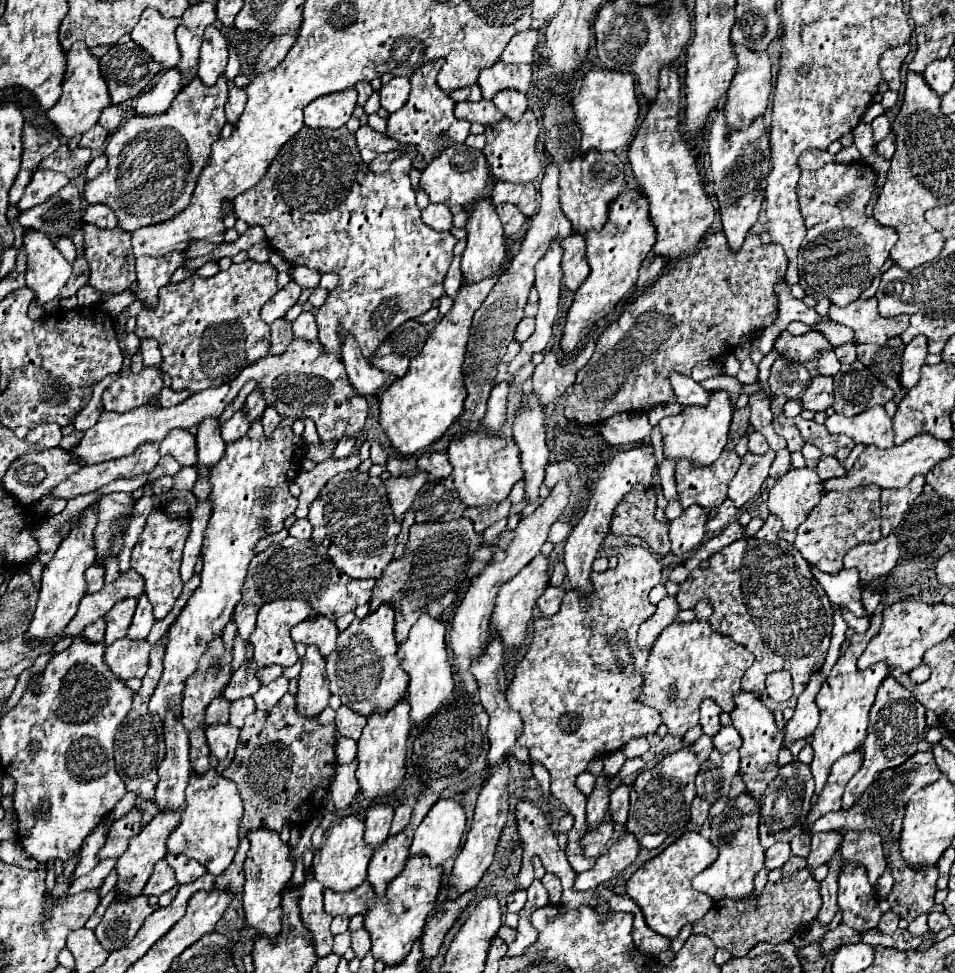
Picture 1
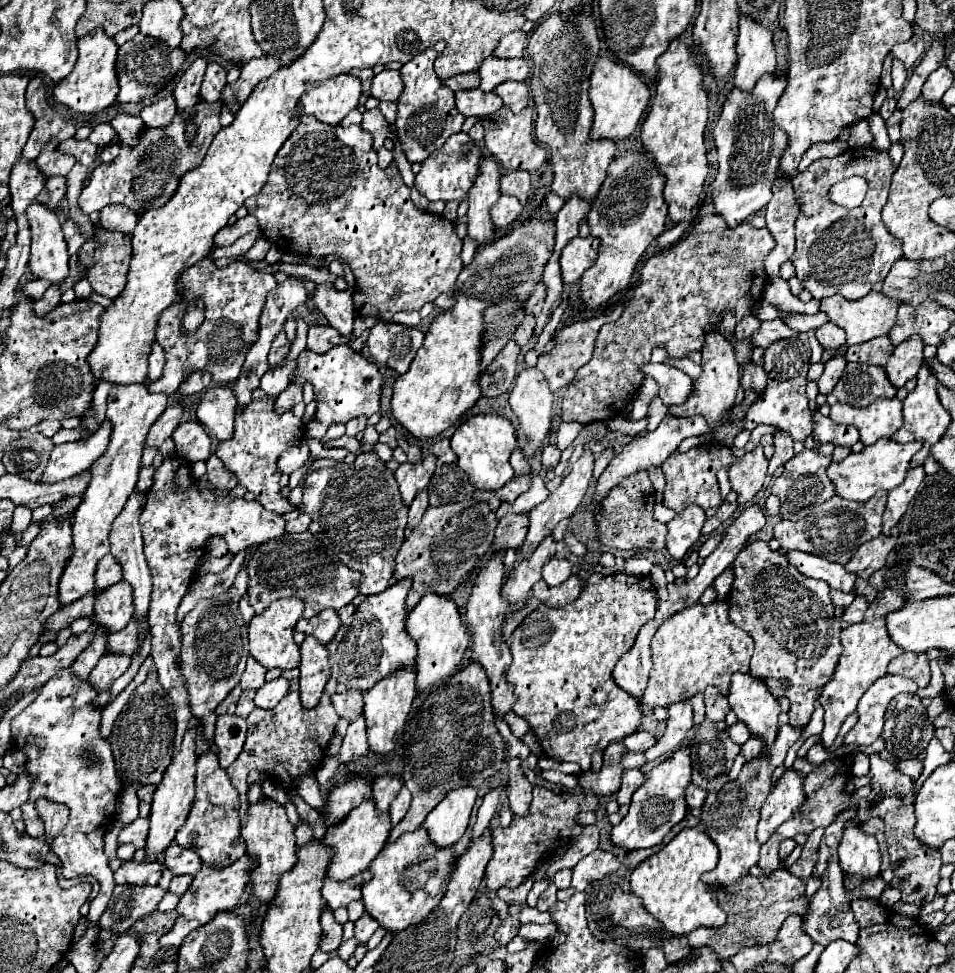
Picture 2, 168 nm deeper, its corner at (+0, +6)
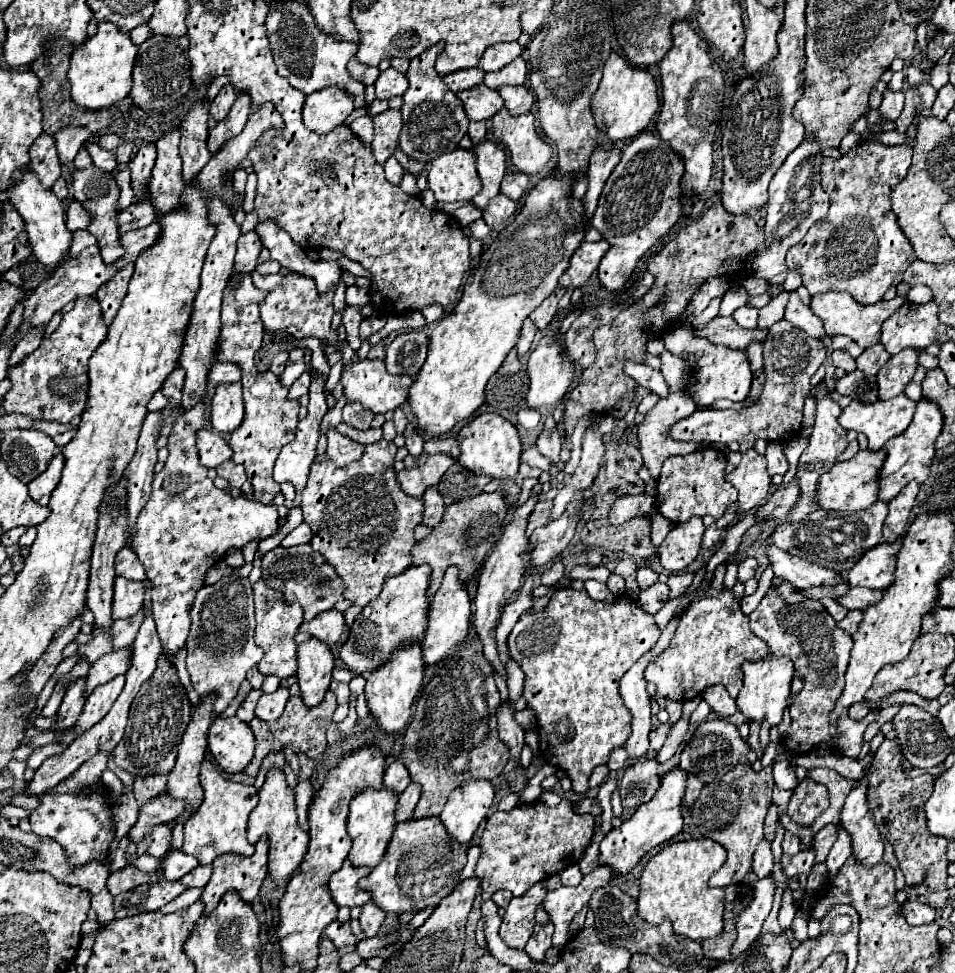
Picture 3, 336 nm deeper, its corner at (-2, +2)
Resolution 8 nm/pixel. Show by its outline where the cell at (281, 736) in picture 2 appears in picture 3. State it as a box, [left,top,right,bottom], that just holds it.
[245,691,337,777]

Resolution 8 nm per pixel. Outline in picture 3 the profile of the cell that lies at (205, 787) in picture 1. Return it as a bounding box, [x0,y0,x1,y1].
[183,761,257,865]

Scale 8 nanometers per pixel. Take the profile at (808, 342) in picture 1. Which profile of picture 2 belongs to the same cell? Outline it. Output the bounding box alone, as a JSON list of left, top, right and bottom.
[751,319,799,349]

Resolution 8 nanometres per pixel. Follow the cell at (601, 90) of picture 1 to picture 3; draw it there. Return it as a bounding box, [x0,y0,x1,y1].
[591,53,659,141]

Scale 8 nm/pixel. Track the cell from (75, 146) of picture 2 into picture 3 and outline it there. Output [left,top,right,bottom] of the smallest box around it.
[85,143,119,171]

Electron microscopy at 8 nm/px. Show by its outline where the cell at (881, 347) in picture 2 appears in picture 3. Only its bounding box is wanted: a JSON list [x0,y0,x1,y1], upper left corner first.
[857,343,889,375]

